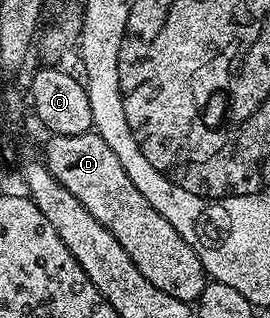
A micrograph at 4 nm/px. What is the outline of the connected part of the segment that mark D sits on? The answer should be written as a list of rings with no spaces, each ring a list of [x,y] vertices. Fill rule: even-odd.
[[[92,130],[72,136],[52,135],[50,139],[45,163],[51,174],[121,242],[122,249],[133,258],[141,274],[170,297],[186,302],[198,301],[209,279],[201,266],[201,258],[197,258],[193,246],[169,226],[165,217],[149,206],[145,194],[133,186],[133,178],[125,174],[121,158],[113,154],[105,138]]]

